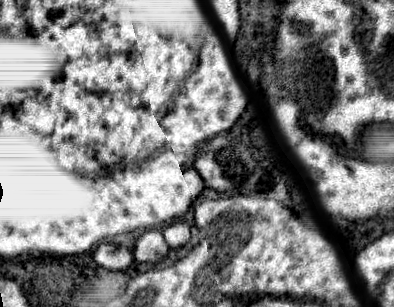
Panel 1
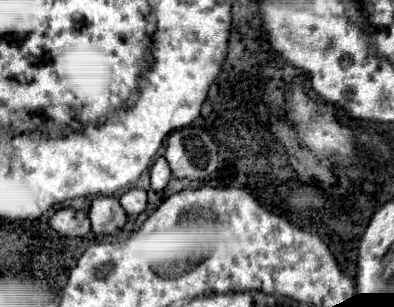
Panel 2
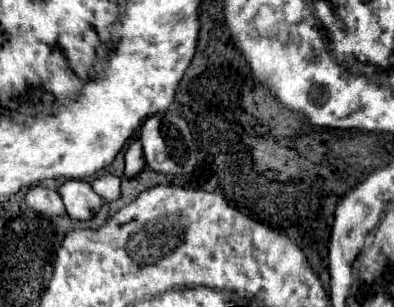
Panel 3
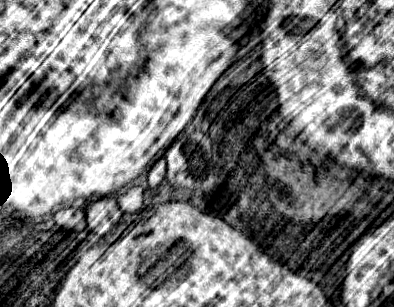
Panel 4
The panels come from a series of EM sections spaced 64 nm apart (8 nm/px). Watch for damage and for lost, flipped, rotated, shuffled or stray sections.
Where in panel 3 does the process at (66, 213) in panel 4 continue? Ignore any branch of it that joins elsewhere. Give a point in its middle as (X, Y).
(45, 201)

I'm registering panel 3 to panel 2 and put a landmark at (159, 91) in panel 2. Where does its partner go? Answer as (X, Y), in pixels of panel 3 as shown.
(136, 79)

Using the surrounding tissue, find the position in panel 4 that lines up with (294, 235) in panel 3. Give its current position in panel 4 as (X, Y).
(315, 271)

